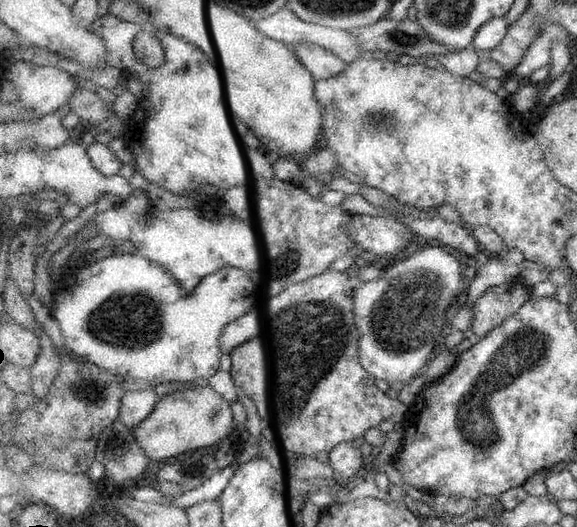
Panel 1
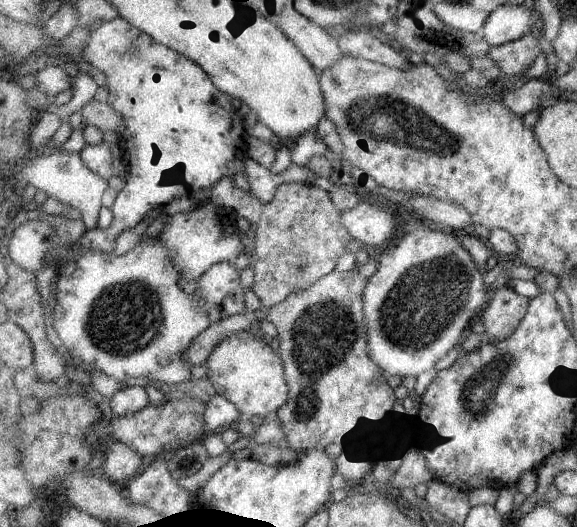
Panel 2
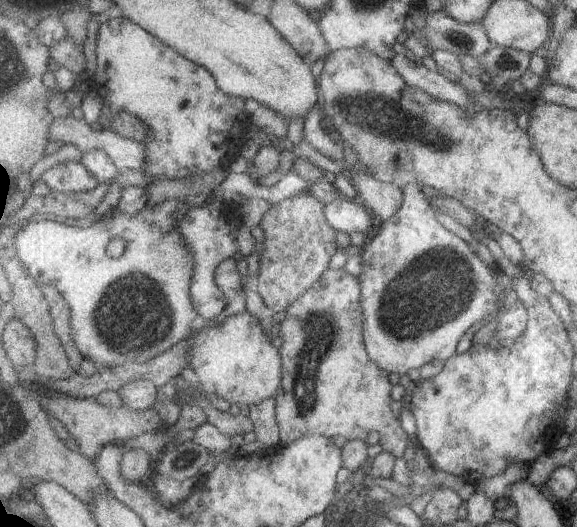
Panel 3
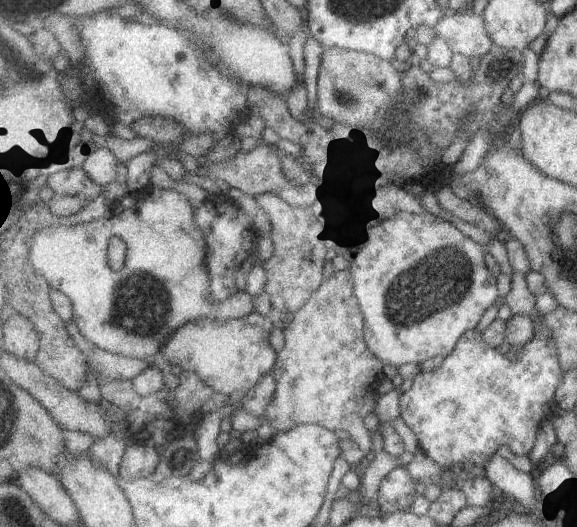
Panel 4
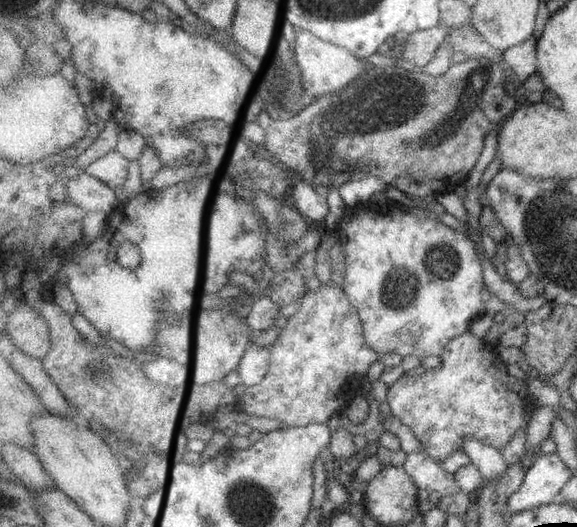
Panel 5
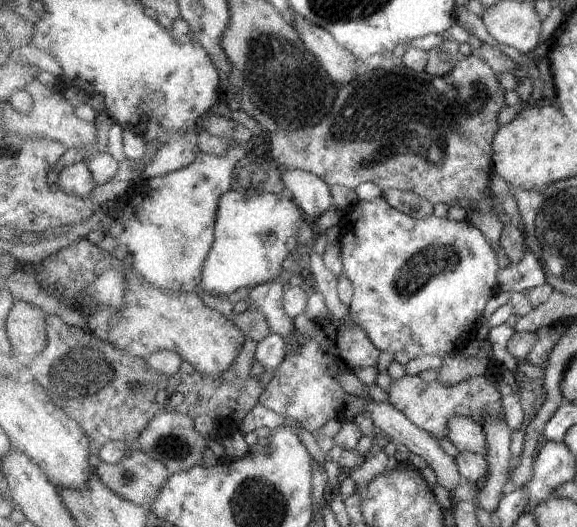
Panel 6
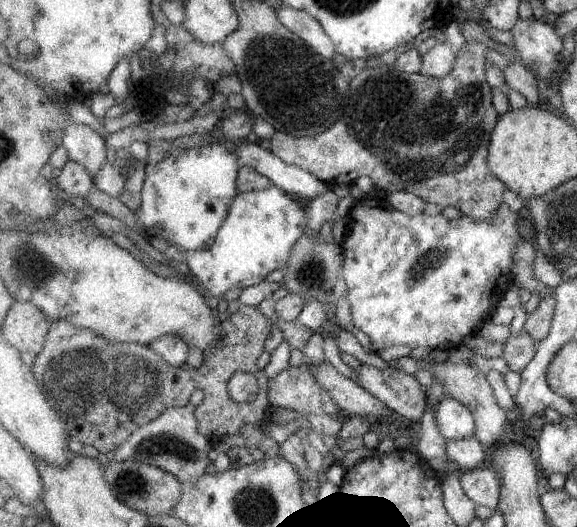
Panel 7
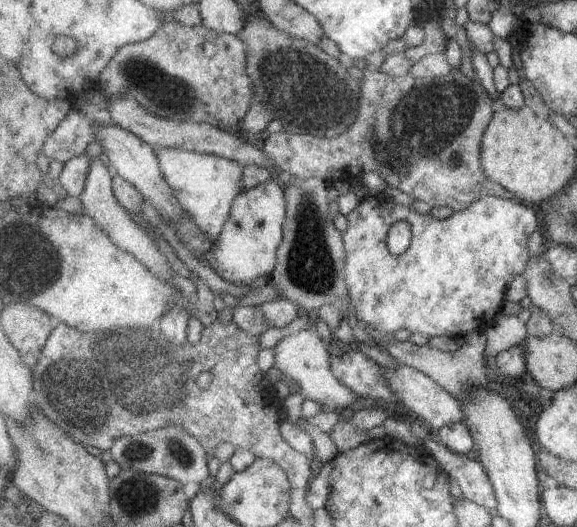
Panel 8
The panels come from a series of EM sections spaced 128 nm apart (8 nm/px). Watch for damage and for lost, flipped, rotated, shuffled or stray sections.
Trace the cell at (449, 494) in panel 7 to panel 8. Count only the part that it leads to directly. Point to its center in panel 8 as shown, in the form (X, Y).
(473, 520)

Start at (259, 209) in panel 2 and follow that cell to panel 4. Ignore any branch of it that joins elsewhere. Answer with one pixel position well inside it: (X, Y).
(294, 275)

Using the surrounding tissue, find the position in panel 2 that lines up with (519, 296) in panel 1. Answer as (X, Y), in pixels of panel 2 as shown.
(526, 295)

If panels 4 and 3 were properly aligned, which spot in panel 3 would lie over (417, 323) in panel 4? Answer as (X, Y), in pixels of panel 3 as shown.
(417, 323)

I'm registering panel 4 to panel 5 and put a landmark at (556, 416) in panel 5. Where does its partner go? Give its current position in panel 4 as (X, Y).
(561, 417)

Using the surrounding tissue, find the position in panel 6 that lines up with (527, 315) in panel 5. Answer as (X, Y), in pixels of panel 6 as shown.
(532, 316)

